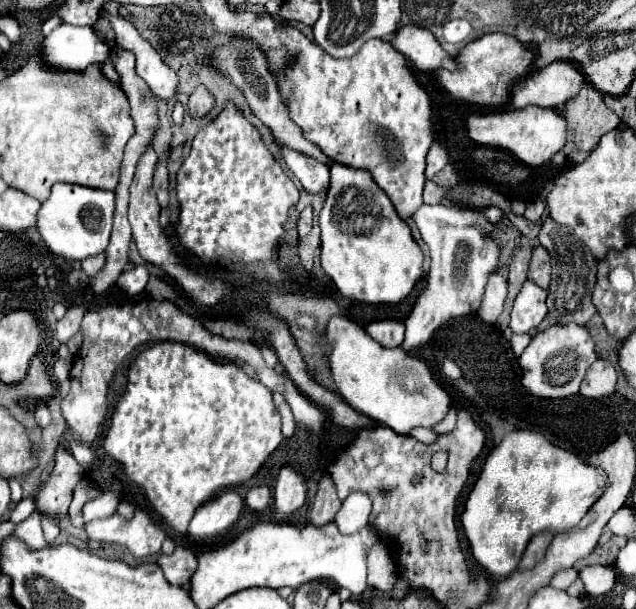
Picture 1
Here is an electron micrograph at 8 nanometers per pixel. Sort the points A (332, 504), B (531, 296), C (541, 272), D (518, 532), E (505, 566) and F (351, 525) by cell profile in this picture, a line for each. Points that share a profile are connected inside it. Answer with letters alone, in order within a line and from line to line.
A
B
C
D E
F

